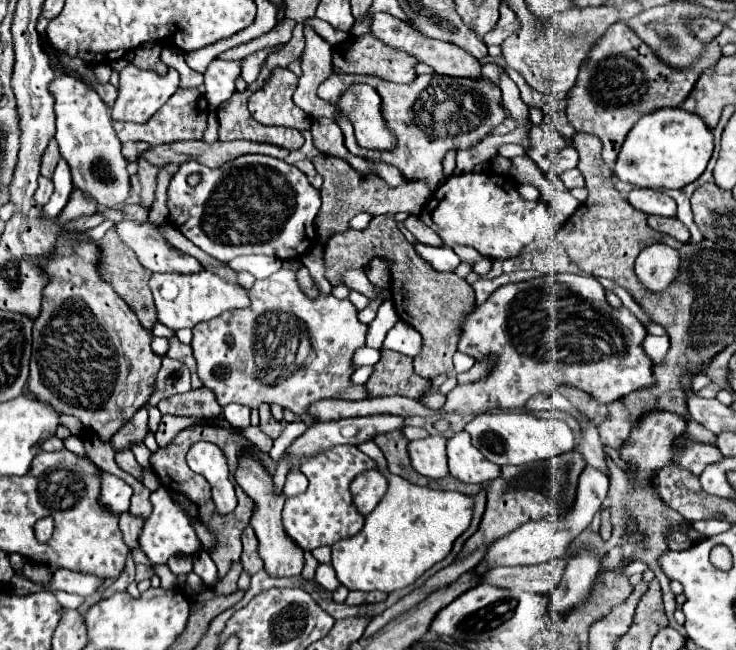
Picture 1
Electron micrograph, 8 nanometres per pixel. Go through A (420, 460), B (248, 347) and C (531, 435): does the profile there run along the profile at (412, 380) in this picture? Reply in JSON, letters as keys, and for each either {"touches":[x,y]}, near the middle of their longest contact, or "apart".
{"A":"apart","B":{"touches":[366,390]},"C":"apart"}

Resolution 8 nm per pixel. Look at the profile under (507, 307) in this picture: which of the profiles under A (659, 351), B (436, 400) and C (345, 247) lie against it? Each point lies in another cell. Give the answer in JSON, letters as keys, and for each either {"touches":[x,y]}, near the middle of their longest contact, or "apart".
{"A":{"touches":[646,351]},"B":{"touches":[444,403]},"C":{"touches":[460,328]}}

